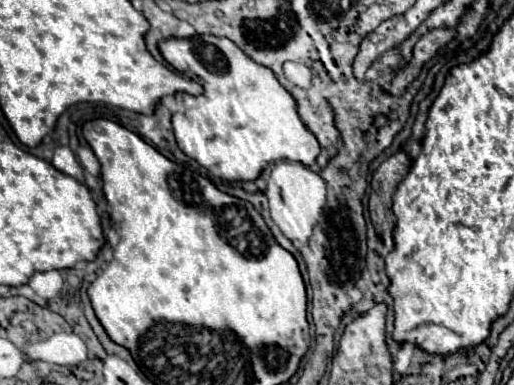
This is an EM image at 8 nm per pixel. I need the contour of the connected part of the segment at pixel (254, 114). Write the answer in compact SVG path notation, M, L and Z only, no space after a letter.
M196 35L194 39L172 37L160 43L160 51L174 69L204 87L204 93L198 97L186 93L176 94L178 111L172 115L172 125L178 147L190 159L198 161L204 169L208 169L214 177L220 177L224 181L254 181L266 169L268 163L278 159L298 161L308 167L316 163L320 145L300 121L294 97L278 83L278 79L268 67L252 61L230 39L214 35Z

